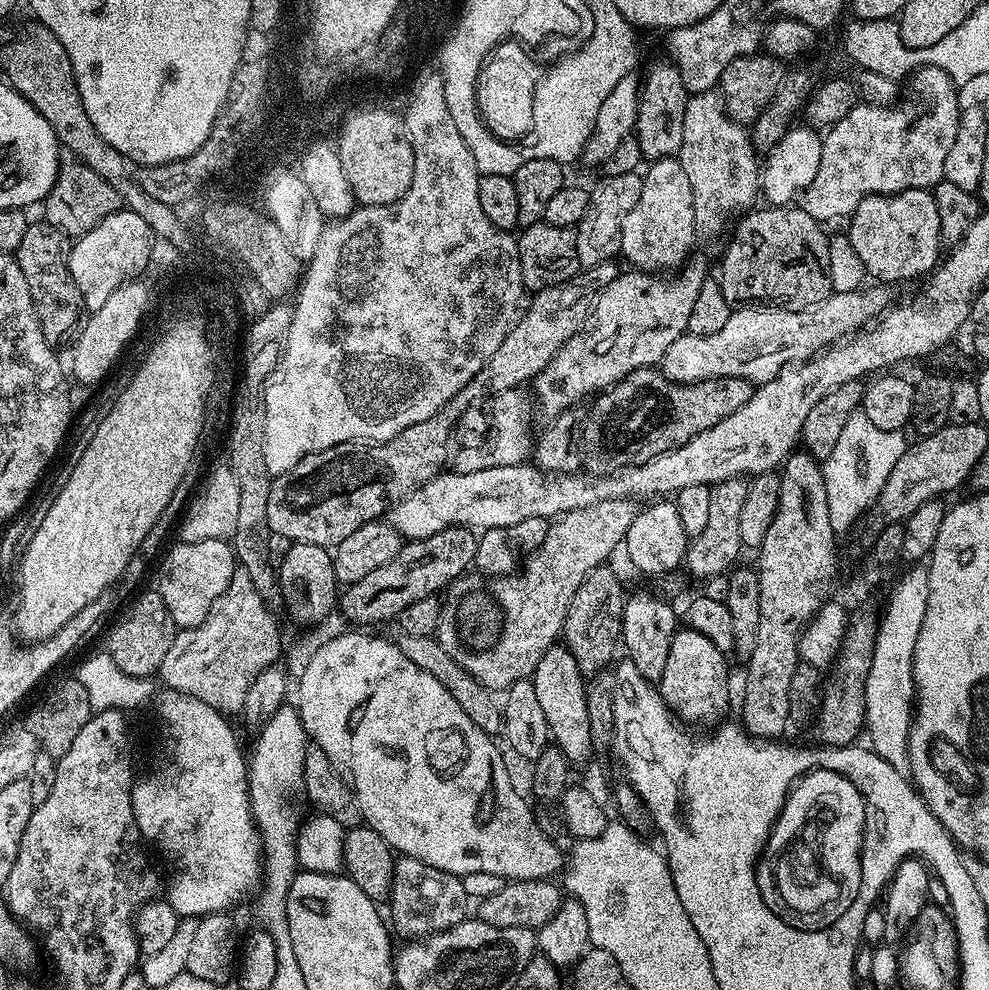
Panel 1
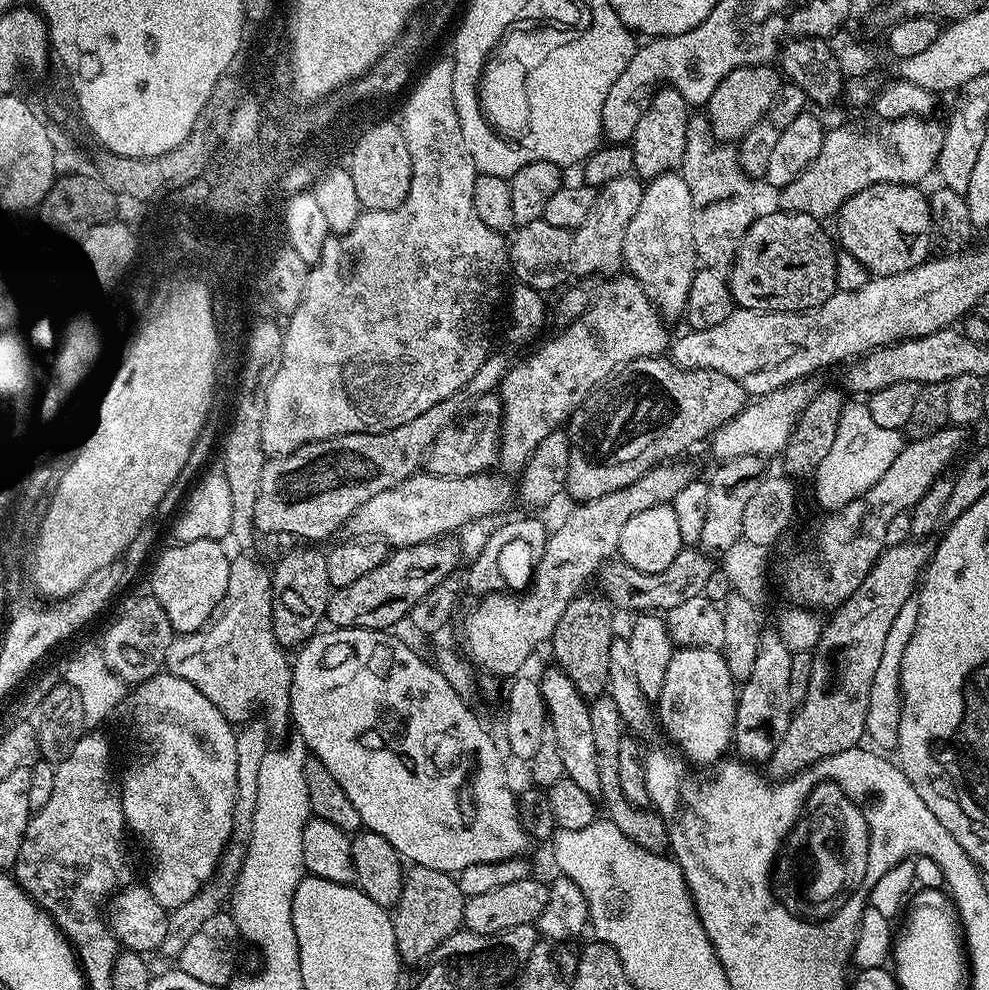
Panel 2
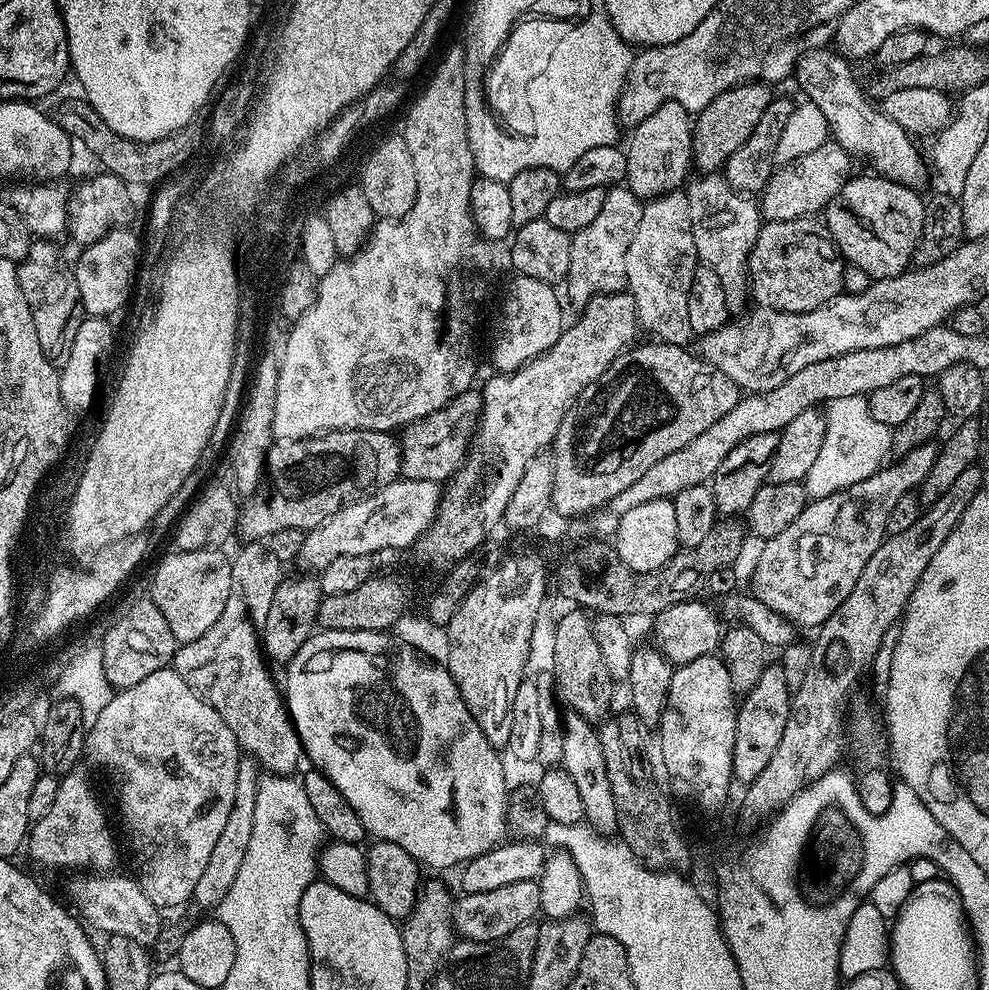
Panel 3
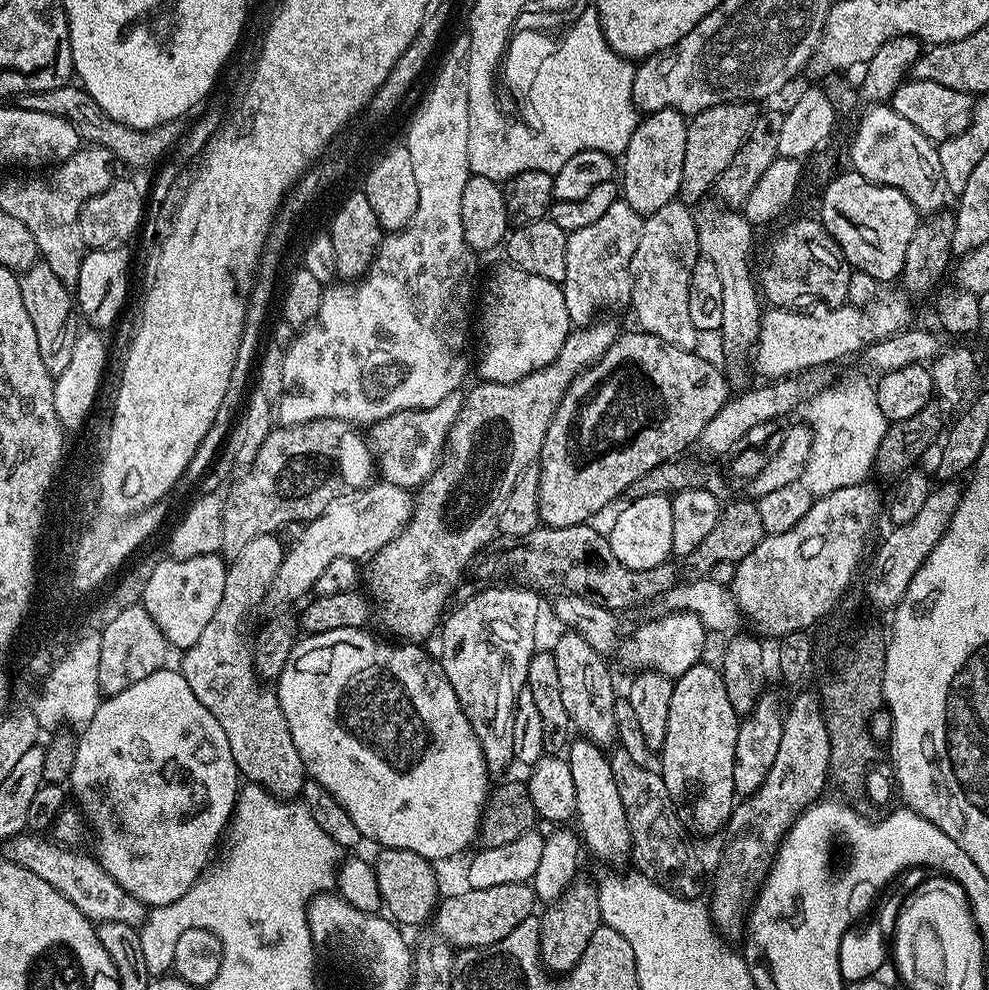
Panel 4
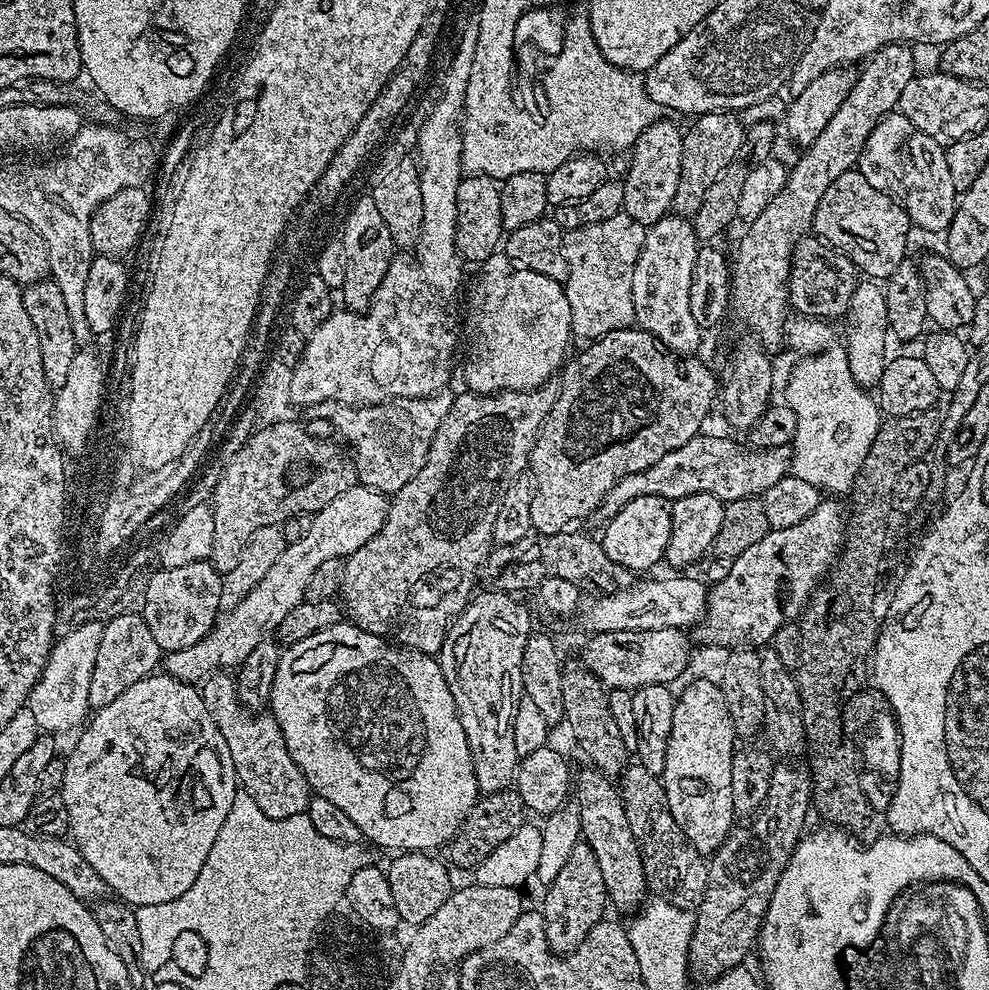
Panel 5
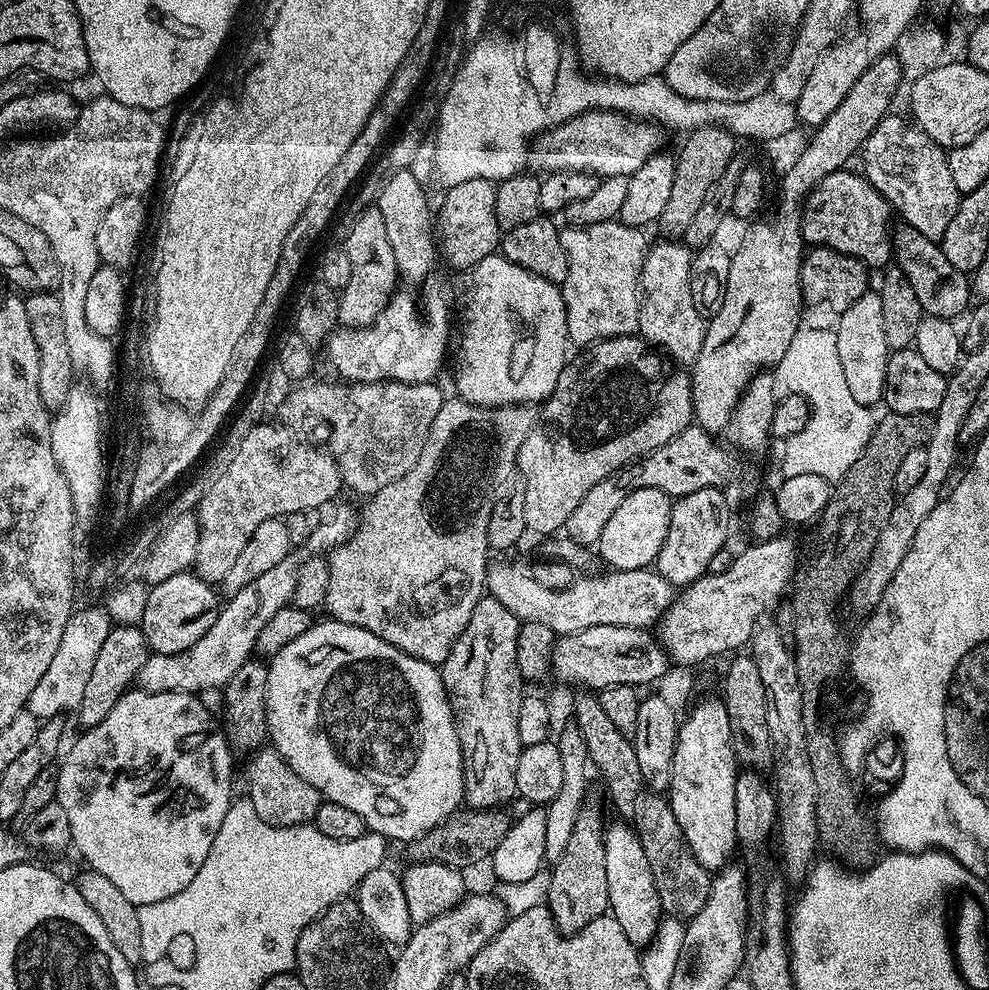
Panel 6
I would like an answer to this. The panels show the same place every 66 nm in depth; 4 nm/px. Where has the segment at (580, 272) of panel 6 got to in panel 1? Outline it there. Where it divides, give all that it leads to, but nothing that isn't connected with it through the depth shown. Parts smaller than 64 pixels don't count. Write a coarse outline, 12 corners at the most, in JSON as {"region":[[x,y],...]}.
{"region":[[639,171],[591,185],[574,231],[581,269],[620,256]]}

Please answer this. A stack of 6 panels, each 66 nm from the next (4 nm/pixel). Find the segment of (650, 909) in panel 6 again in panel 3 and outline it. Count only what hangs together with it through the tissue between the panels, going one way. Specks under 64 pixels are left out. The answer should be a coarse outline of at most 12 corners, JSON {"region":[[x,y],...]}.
{"region":[[564,721],[562,767],[593,832],[617,831],[597,725]]}

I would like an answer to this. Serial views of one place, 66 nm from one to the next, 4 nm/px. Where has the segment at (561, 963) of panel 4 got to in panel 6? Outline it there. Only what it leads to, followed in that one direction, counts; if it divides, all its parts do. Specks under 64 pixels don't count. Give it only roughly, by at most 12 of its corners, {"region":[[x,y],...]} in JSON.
{"region":[[584,806],[551,865],[563,936],[608,912],[606,820]]}

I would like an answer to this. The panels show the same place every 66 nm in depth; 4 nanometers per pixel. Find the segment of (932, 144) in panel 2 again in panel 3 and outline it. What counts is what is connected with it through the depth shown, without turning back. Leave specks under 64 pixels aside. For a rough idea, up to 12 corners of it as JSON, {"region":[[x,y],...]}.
{"region":[[829,139],[777,167],[758,196],[765,221],[823,213],[853,175]]}

